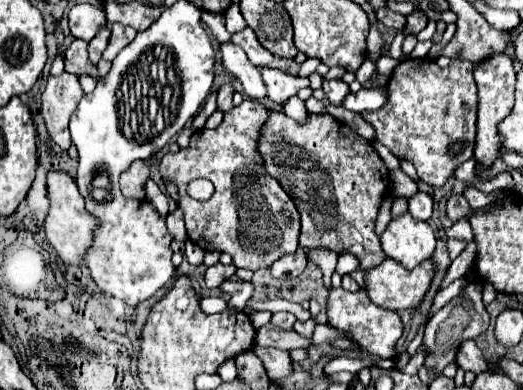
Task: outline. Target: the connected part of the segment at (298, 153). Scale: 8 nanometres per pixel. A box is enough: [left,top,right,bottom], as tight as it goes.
[259,112,389,272]

